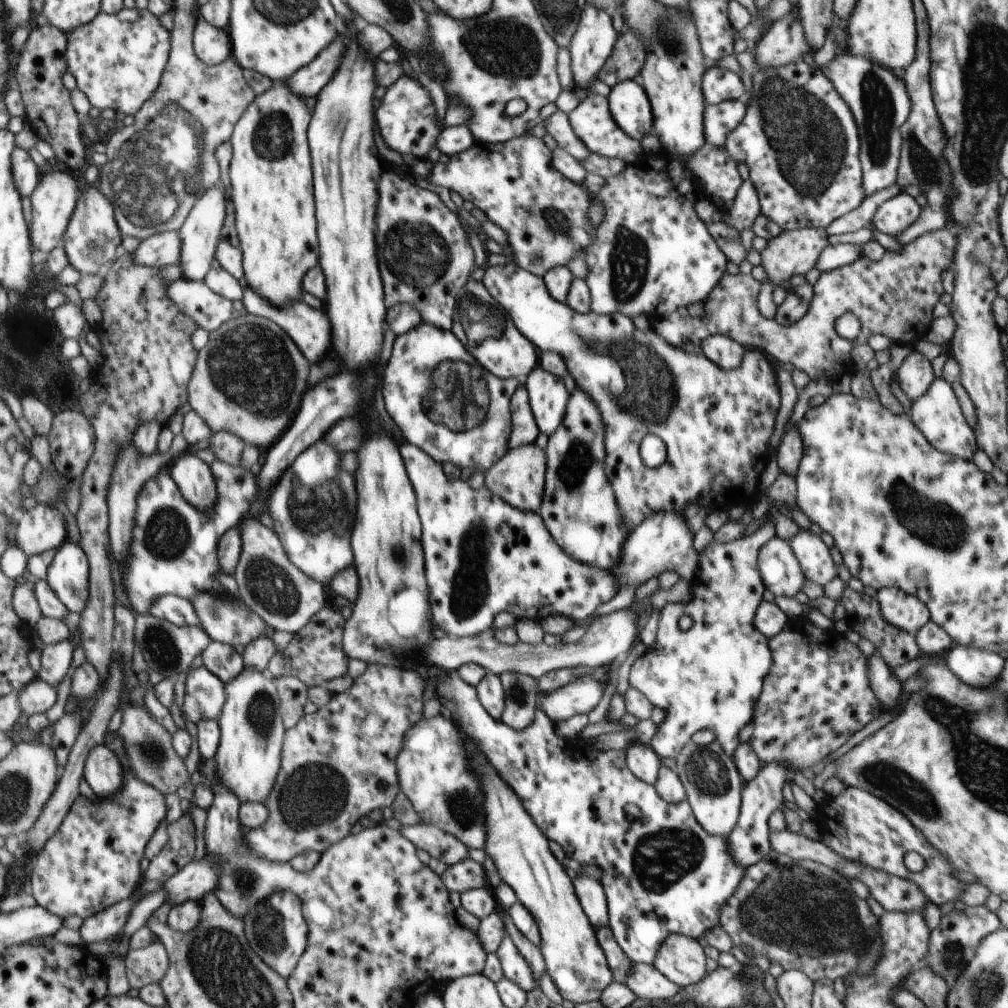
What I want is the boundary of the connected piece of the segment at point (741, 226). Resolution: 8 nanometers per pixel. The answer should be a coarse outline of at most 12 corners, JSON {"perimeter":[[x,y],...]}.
{"perimeter":[[752,180],[743,181],[723,220],[738,232],[760,215]]}

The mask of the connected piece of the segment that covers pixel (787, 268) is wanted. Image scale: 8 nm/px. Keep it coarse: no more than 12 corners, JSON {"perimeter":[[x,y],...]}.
{"perimeter":[[825,228],[781,231],[761,252],[768,281],[805,276],[828,245]]}

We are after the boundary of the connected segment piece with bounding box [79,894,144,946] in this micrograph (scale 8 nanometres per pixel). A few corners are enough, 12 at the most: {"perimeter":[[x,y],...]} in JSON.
{"perimeter":[[128,898],[83,920],[85,946],[122,932],[133,906]]}

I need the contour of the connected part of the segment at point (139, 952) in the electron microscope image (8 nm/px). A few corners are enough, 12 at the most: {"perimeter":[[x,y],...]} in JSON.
{"perimeter":[[159,940],[129,949],[125,965],[130,986],[159,983],[170,966]]}

